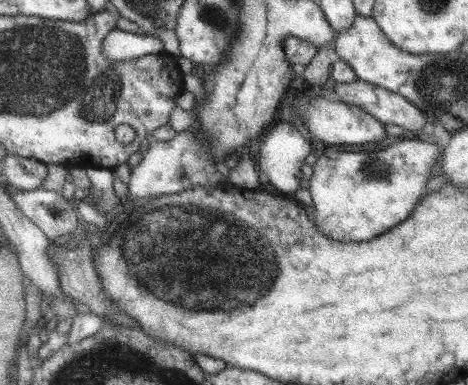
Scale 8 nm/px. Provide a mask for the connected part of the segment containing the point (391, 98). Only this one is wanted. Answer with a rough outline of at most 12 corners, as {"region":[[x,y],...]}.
{"region":[[359,79],[336,83],[341,103],[413,134],[429,121],[405,97]]}

